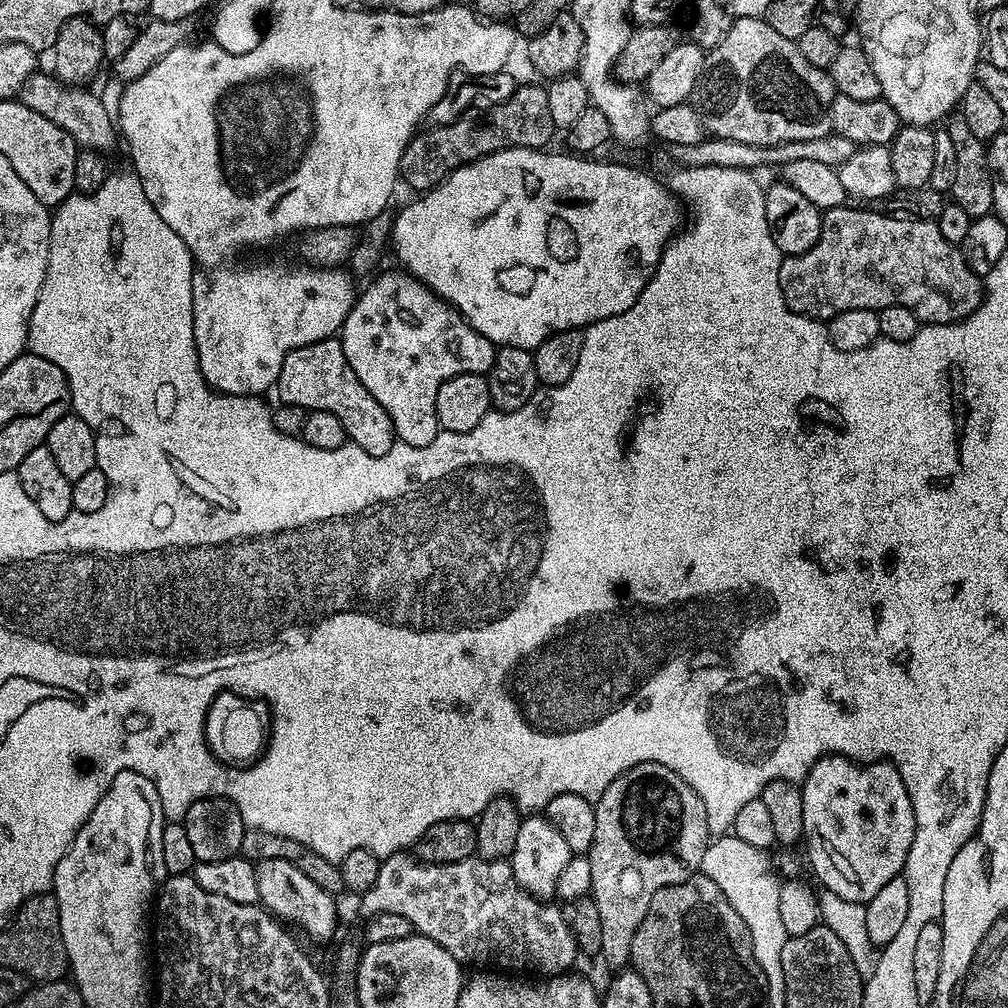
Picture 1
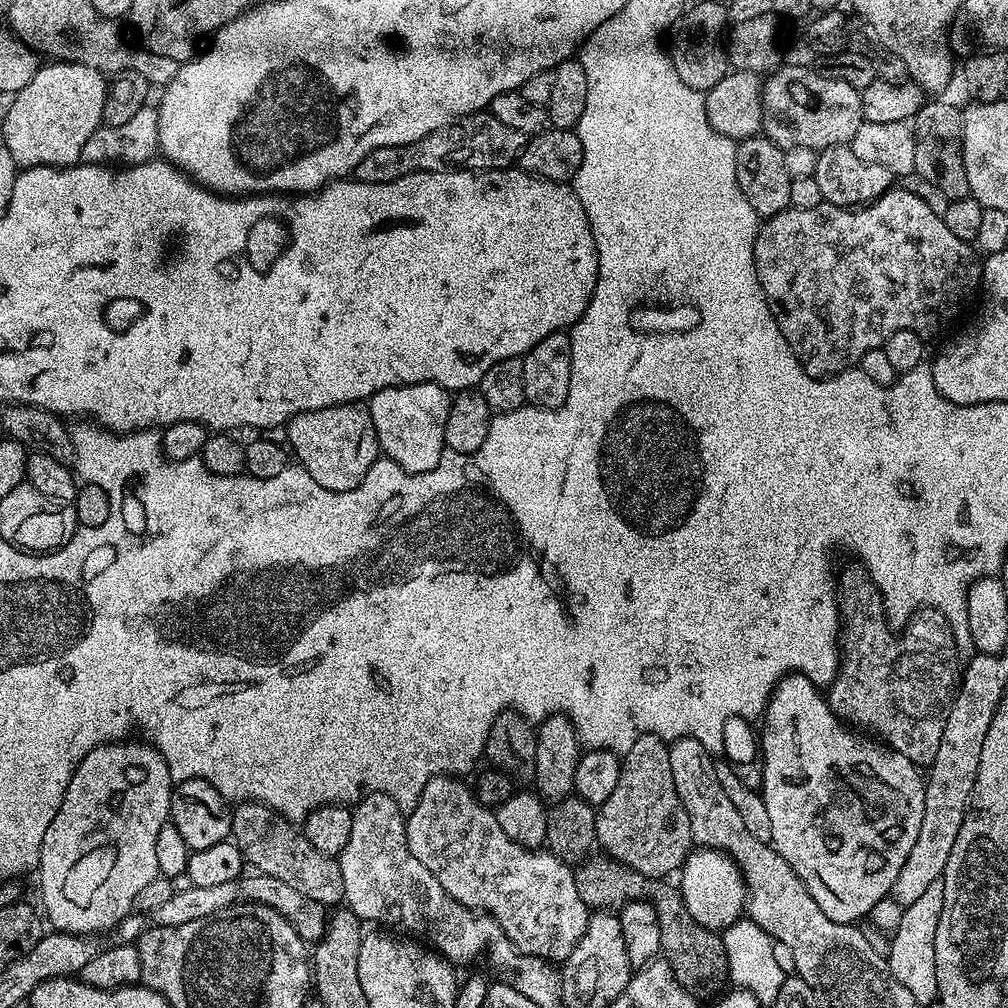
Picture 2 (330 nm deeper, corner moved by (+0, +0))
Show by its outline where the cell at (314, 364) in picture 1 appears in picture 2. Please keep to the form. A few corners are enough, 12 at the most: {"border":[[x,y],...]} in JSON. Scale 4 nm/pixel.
{"border":[[326,406],[286,425],[291,455],[345,492],[381,455],[367,407]]}

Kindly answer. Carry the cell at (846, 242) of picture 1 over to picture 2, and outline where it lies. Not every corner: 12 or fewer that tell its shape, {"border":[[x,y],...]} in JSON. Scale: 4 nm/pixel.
{"border":[[918,194],[790,206],[754,266],[821,377],[931,338],[982,260]]}

